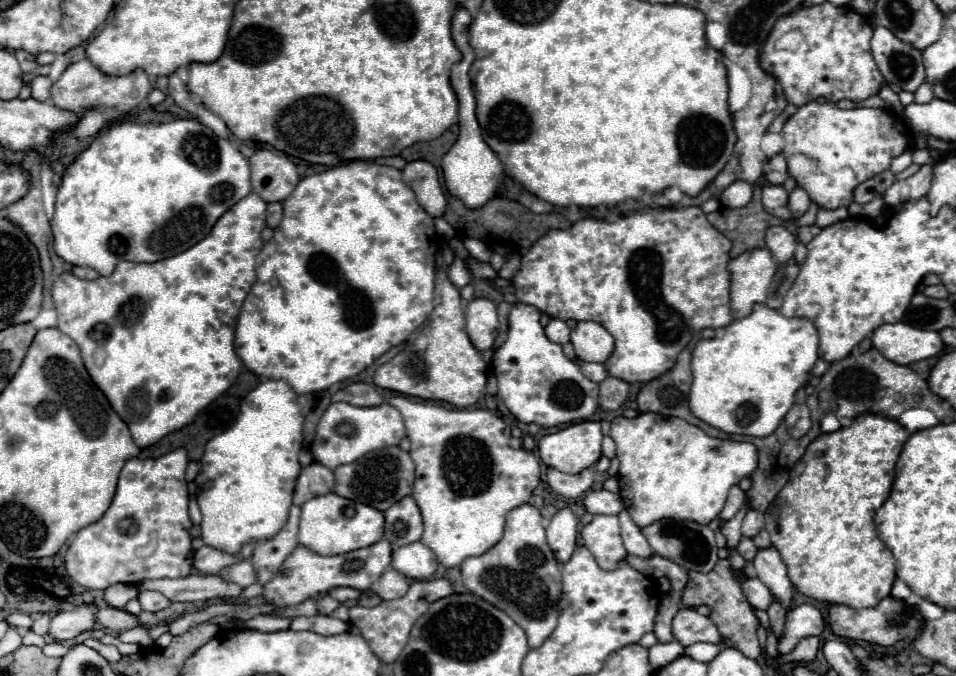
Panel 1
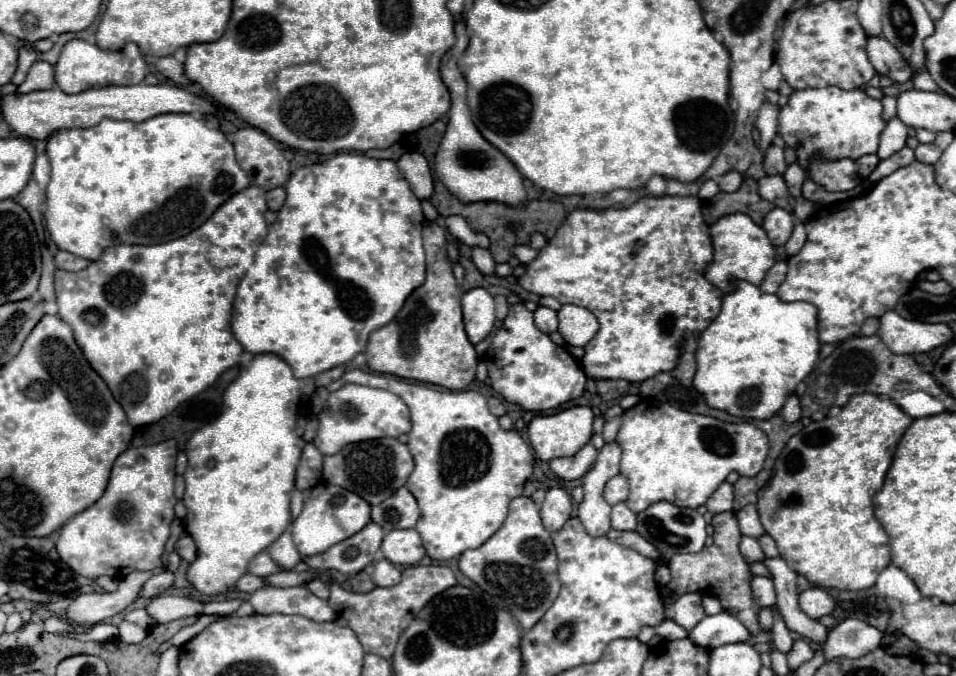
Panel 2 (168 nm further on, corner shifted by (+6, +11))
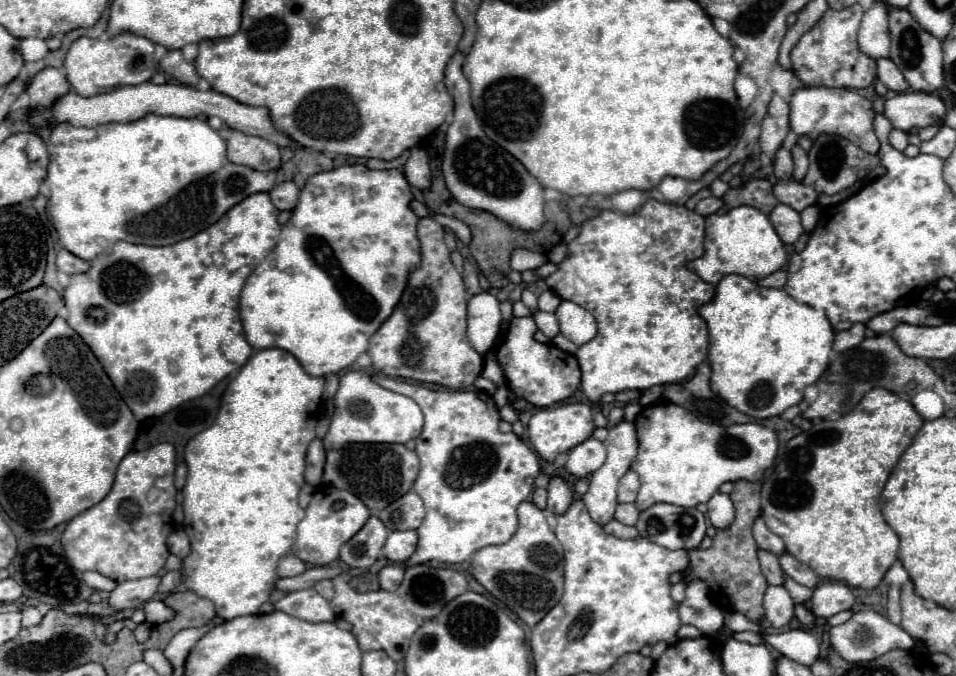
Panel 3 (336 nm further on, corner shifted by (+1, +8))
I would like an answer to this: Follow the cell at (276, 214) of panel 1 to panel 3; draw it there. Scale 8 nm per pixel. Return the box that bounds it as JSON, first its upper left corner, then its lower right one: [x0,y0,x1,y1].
[270,182,300,210]

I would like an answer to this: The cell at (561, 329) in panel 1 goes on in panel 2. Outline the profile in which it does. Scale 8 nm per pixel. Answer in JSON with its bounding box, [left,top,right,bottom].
[535,307,557,333]

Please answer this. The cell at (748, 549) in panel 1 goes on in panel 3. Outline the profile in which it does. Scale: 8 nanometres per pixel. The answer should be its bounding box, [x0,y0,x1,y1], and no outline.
[758,550,786,586]

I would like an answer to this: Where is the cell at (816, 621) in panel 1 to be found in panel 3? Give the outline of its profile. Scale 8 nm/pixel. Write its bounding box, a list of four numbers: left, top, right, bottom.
[812,582,854,618]

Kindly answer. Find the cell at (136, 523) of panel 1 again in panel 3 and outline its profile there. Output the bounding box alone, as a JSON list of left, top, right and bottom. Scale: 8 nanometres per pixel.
[62,444,176,582]

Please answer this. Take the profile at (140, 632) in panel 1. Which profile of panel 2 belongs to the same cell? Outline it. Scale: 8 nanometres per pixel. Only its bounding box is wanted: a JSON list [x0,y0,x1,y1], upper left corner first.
[125,609,157,627]

